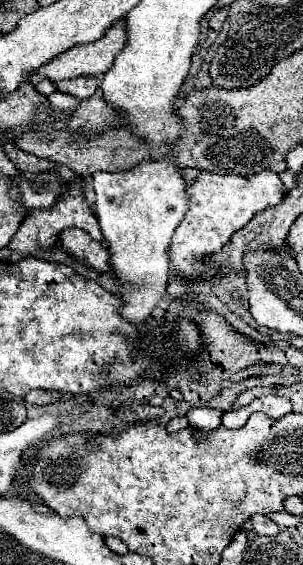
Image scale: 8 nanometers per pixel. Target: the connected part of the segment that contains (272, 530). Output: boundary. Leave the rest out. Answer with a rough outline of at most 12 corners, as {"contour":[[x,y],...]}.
{"contour":[[255,514],[253,526],[261,536],[275,536],[277,524],[263,514]]}

